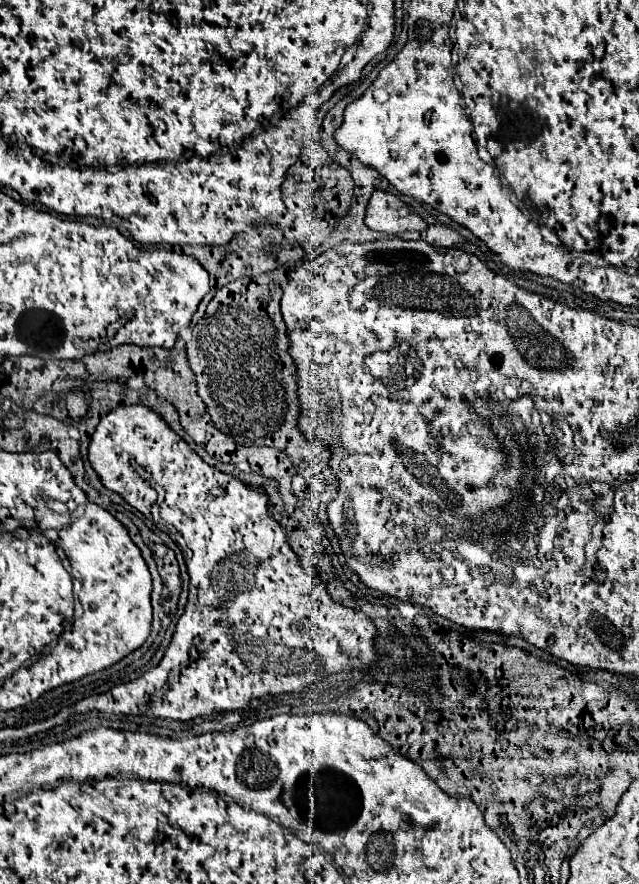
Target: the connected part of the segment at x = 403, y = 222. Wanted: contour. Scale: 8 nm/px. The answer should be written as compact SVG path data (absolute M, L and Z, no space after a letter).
M375 191L367 205L365 225L387 235L401 235L405 231L425 231L427 223L421 215L411 213L409 207L393 193Z

